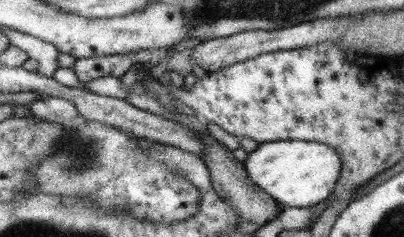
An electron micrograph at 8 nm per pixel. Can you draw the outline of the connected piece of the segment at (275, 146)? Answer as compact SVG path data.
M277 140L259 143L243 162L253 183L279 204L295 208L313 207L332 196L341 174L341 157L333 147L304 140Z

